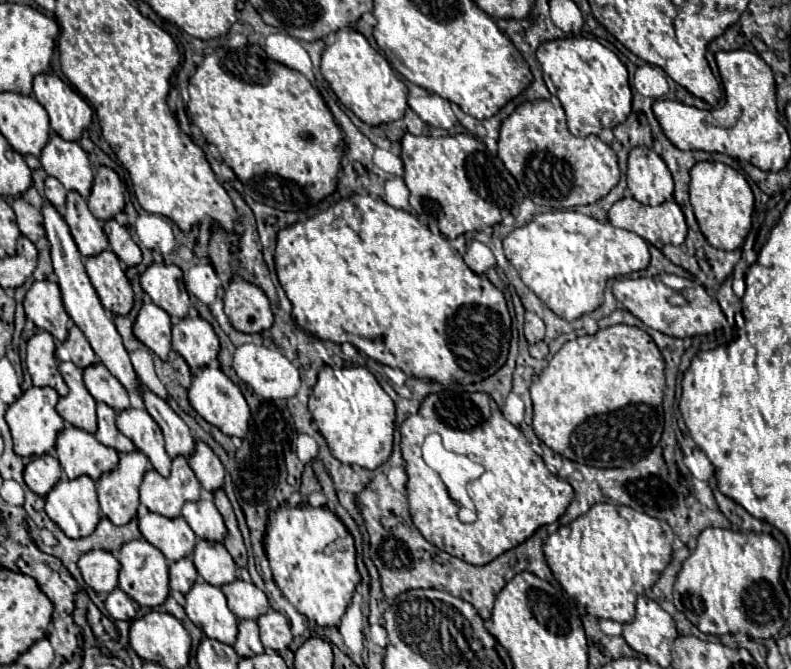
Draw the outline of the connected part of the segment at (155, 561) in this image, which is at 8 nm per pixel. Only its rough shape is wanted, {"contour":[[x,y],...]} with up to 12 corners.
{"contour":[[146,539],[118,553],[118,587],[142,607],[166,601],[168,563]]}

